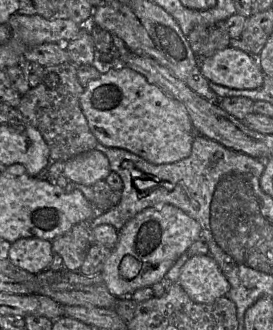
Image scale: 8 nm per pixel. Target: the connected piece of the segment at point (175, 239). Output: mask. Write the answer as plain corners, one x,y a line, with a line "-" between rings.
170,204
146,208
129,220
119,231
118,242
111,250
102,269
103,283
115,297
130,297
136,290
151,287
162,280
175,261
200,237
202,232
199,223
180,208

